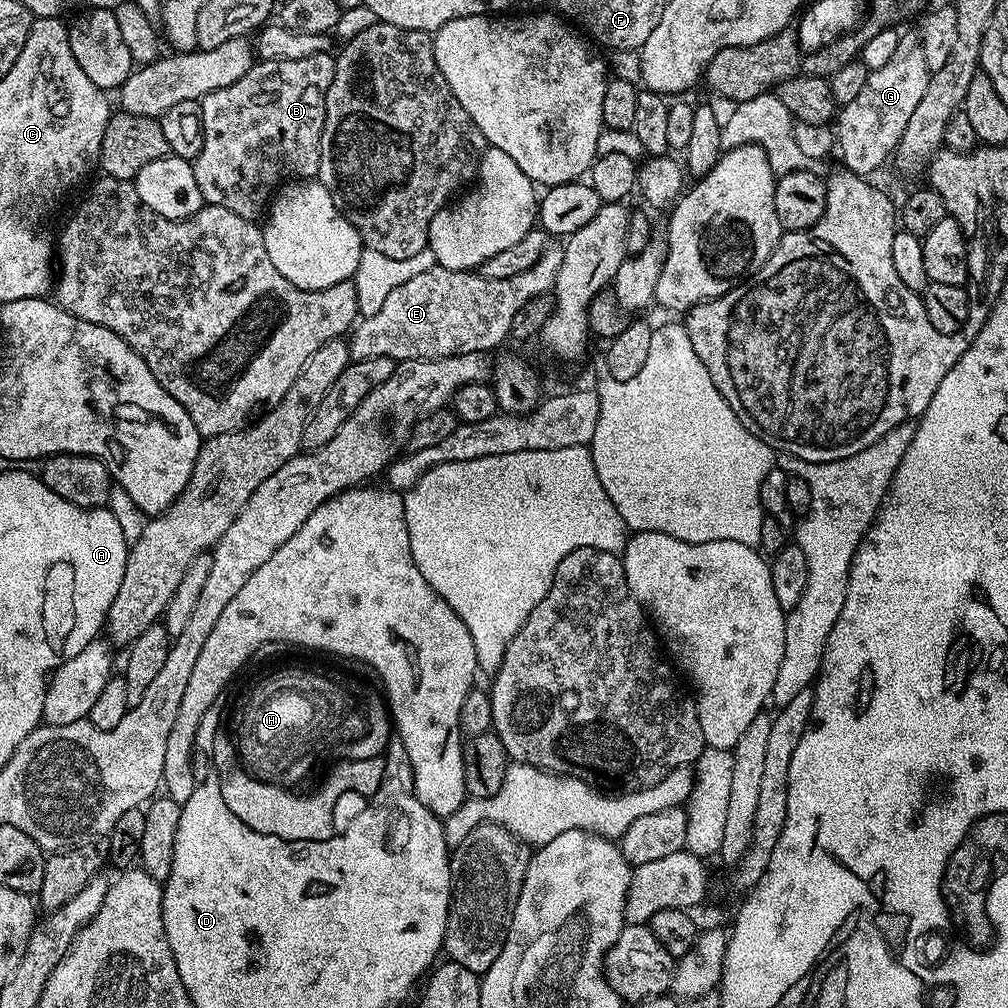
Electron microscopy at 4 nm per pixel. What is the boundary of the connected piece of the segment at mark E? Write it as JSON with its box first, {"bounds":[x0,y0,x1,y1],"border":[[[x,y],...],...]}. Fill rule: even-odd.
{"bounds":[350,246,563,362],"border":[[[550,246],[544,251],[542,258],[534,266],[530,266],[530,270],[514,274],[514,278],[486,278],[475,271],[455,272],[439,266],[417,274],[410,278],[410,282],[402,282],[402,286],[396,287],[386,297],[386,303],[378,309],[378,314],[365,316],[355,325],[350,336],[352,360],[365,360],[367,356],[385,356],[399,362],[437,360],[471,352],[491,353],[491,348],[496,348],[503,340],[509,339],[514,314],[518,313],[530,298],[555,289],[558,270],[562,270],[563,253],[563,247]]]}

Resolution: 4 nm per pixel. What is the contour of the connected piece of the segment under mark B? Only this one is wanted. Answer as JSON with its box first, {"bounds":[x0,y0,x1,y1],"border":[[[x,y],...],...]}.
{"bounds":[192,51,336,220],"border":[[[331,51],[319,52],[310,58],[294,58],[293,60],[260,60],[253,63],[252,69],[238,82],[233,82],[230,86],[222,86],[222,90],[214,90],[206,94],[200,101],[202,106],[202,126],[204,127],[204,137],[202,138],[202,154],[192,161],[194,178],[198,181],[198,190],[202,190],[202,198],[205,204],[214,206],[226,206],[226,210],[238,214],[247,220],[256,220],[265,215],[274,193],[285,182],[295,180],[310,180],[320,175],[320,139],[324,129],[324,119],[326,118],[326,94],[330,90],[330,82],[334,82],[334,70],[336,69],[336,56]]]}

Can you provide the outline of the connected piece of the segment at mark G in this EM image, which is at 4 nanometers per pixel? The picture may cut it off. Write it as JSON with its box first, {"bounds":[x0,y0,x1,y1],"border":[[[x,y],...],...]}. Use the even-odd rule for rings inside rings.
{"bounds":[834,31,929,178],"border":[[[901,31],[891,58],[883,66],[871,69],[866,86],[862,86],[861,92],[839,109],[834,131],[838,156],[840,152],[847,171],[868,178],[871,172],[878,171],[887,160],[889,163],[893,159],[902,130],[906,130],[918,101],[922,94],[926,94],[929,75],[919,31]]]}

